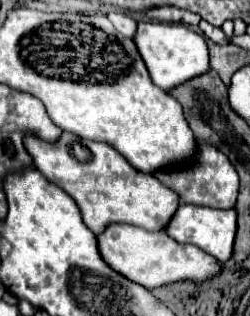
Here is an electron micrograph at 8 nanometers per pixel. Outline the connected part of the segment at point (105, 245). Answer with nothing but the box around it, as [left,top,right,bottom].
[97,223,223,287]

